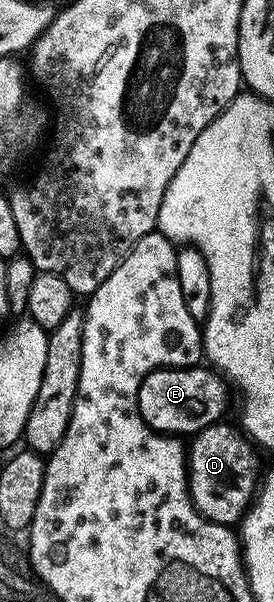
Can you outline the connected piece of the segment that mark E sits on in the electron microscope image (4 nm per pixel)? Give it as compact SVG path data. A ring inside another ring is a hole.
M208 366L190 368L155 368L140 383L138 410L155 432L191 437L206 426L217 423L228 400L229 385L221 373Z

